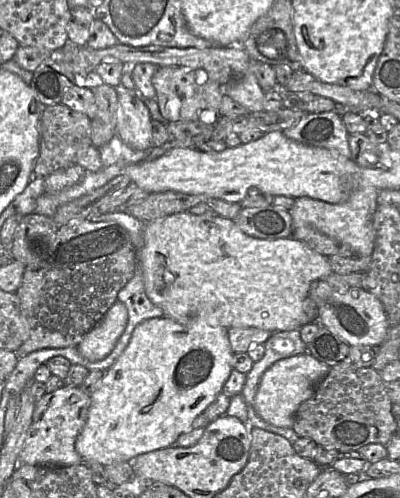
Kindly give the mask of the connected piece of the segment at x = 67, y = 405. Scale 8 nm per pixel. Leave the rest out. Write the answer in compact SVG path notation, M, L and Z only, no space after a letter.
M64 385L58 390L46 393L36 402L32 423L20 453L20 463L61 466L83 463L75 450L75 442L86 423L90 405L91 397L81 387Z

